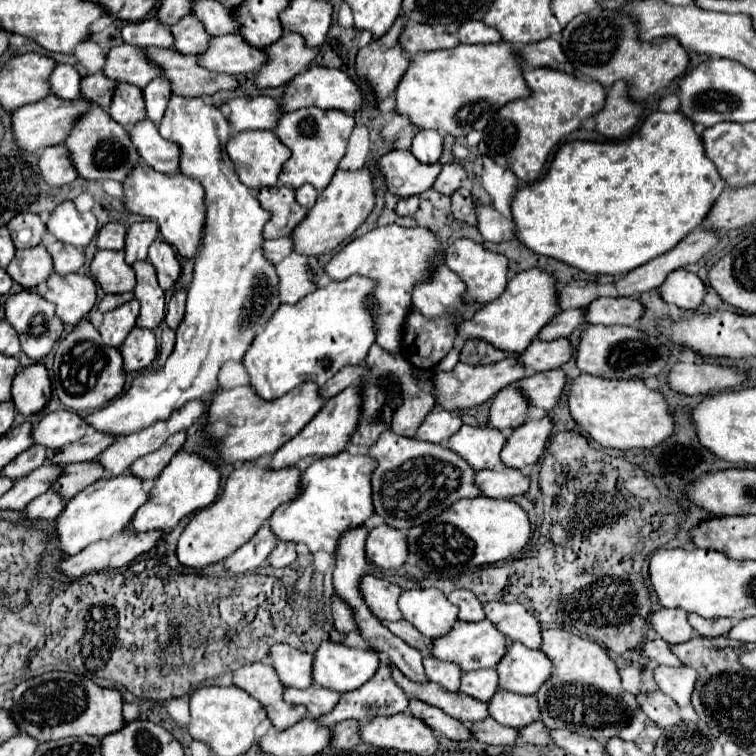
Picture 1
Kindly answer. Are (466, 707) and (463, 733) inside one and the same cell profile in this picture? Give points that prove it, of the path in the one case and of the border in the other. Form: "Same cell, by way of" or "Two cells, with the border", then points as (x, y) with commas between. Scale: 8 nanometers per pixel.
Two cells, with the border (409, 697), (414, 697), (426, 702), (426, 704), (436, 706), (436, 708), (440, 708), (446, 714), (453, 716), (456, 720), (468, 726)

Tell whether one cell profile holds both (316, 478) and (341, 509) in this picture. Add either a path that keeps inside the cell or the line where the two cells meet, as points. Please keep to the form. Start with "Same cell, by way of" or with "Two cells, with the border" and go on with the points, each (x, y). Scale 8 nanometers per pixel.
Same cell, by way of (332, 490)

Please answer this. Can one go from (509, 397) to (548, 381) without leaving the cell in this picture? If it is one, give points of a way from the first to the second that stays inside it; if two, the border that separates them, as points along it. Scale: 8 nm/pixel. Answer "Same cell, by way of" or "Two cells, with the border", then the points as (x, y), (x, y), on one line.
Two cells, with the border (516, 383), (516, 386), (522, 391), (522, 394), (524, 394), (524, 396), (528, 399), (529, 404)

